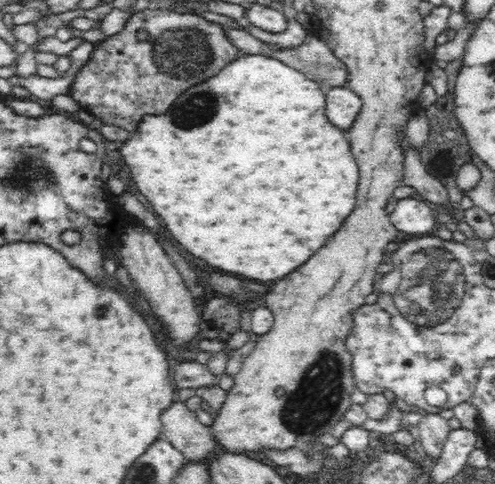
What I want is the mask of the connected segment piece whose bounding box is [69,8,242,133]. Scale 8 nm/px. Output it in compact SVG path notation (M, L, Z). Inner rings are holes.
M143 9L134 13L124 25L123 30L120 30L116 36L107 36L103 41L100 41L95 45L95 49L92 51L88 62L78 71L78 74L74 77L74 82L69 88L69 94L71 97L81 105L81 108L93 114L96 120L102 120L105 124L114 125L118 128L123 128L130 132L134 132L138 128L142 117L153 114L161 115L166 112L166 108L170 104L174 104L174 100L178 100L178 94L182 94L184 90L188 90L190 86L195 86L198 82L204 82L208 80L210 76L218 74L226 64L230 64L232 60L236 60L242 51L234 46L234 43L230 42L230 39L226 36L226 31L222 29L220 23L207 21L203 17L195 15L194 13L179 13L172 11L172 9Z

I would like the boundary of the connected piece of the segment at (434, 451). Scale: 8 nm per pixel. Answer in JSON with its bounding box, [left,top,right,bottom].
[417,413,452,459]

